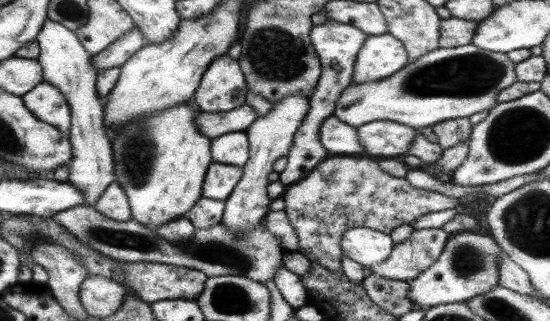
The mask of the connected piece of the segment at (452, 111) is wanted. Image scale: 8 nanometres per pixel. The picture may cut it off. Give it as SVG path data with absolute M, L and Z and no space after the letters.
M473 44L450 49L439 47L408 63L402 70L384 80L352 83L347 86L337 99L334 115L355 129L375 121L398 122L415 130L432 128L443 121L465 117L469 119L476 112L491 110L497 104L497 93L515 81L516 65L505 54L481 50Z

